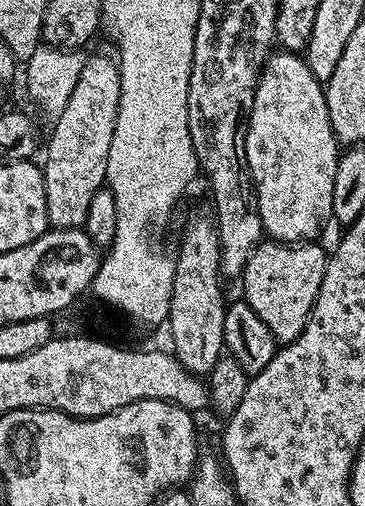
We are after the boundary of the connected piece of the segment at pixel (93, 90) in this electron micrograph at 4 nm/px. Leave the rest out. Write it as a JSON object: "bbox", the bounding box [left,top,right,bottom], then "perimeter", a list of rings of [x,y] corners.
{"bbox":[41,54,121,229],"perimeter":[[[91,54],[86,59],[67,106],[53,122],[55,126],[41,165],[49,225],[54,229],[82,227],[91,200],[105,184],[108,151],[121,93],[120,67],[114,57],[109,56]]]}

